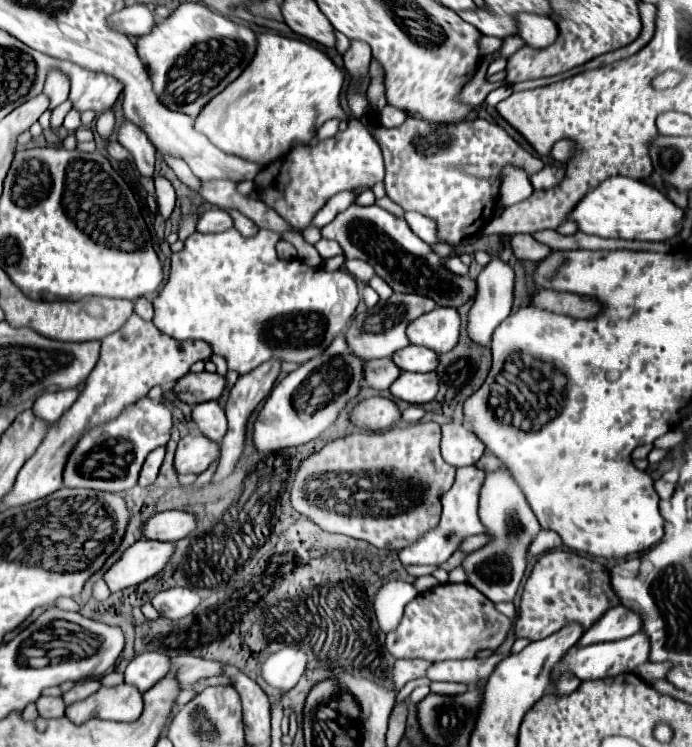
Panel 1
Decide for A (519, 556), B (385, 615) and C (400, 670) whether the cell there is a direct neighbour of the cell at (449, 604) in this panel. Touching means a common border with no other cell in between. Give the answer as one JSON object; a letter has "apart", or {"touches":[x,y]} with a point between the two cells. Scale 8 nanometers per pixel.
{"A":{"touches":[480,592]},"B":{"touches":[402,614]},"C":{"touches":[414,658]}}

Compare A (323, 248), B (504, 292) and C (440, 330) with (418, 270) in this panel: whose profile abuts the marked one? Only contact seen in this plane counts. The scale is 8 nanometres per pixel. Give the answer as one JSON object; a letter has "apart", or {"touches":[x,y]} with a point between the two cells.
{"A":{"touches":[335,241]},"B":{"touches":[478,289]},"C":{"touches":[447,306]}}

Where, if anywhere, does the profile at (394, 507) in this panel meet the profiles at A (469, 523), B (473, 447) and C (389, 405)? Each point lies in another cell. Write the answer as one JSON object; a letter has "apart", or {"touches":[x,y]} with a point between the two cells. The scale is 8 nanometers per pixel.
{"A":{"touches":[440,515]},"B":{"touches":[440,450]},"C":{"touches":[381,430]}}

